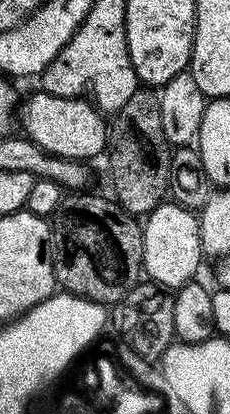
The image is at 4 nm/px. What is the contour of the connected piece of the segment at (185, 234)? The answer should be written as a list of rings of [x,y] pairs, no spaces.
[[[169,199],[149,212],[143,221],[139,238],[140,264],[152,284],[166,290],[176,291],[198,276],[197,268],[203,262],[199,239],[199,217],[194,210],[185,209]]]

